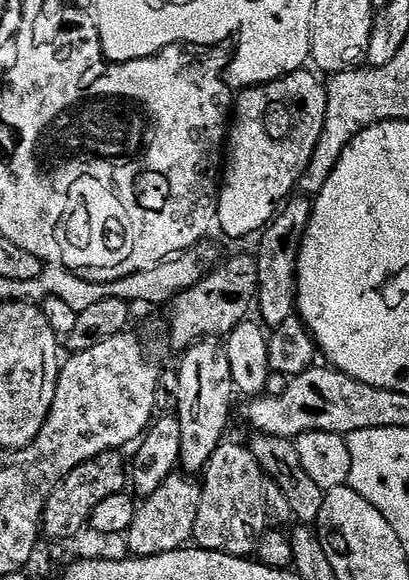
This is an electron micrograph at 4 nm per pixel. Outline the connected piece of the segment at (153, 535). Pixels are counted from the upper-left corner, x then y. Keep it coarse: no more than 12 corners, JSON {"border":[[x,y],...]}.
{"border":[[174,474],[140,501],[134,557],[192,541],[201,484]]}

